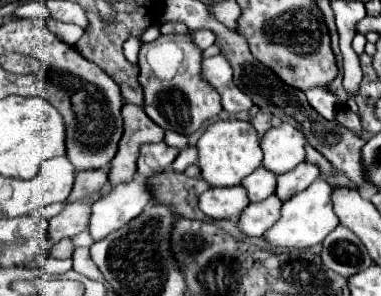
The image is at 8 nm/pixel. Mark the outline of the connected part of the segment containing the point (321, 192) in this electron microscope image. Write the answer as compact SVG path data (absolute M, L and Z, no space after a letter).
M317 179L303 193L297 193L295 197L285 201L281 207L281 219L265 233L267 241L275 247L299 247L299 249L323 243L323 239L339 225L339 217L333 211L331 193L333 187L327 181Z

